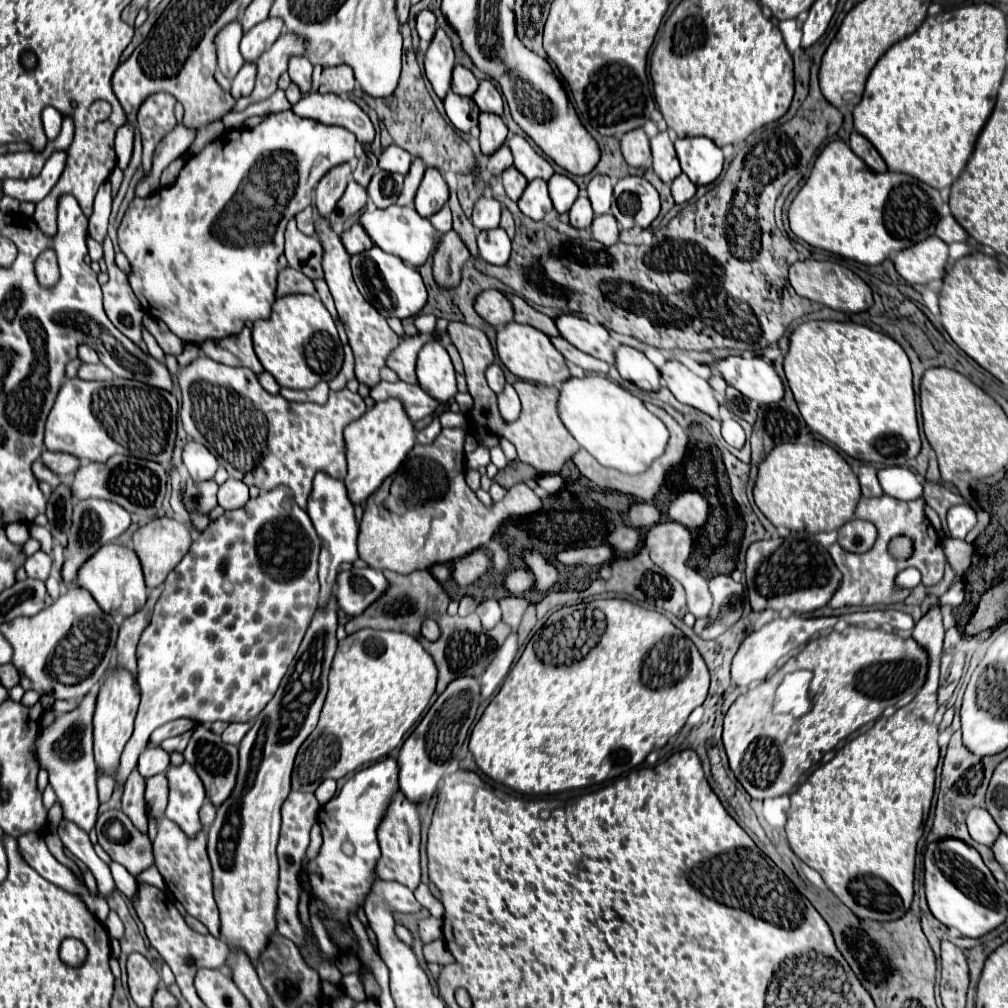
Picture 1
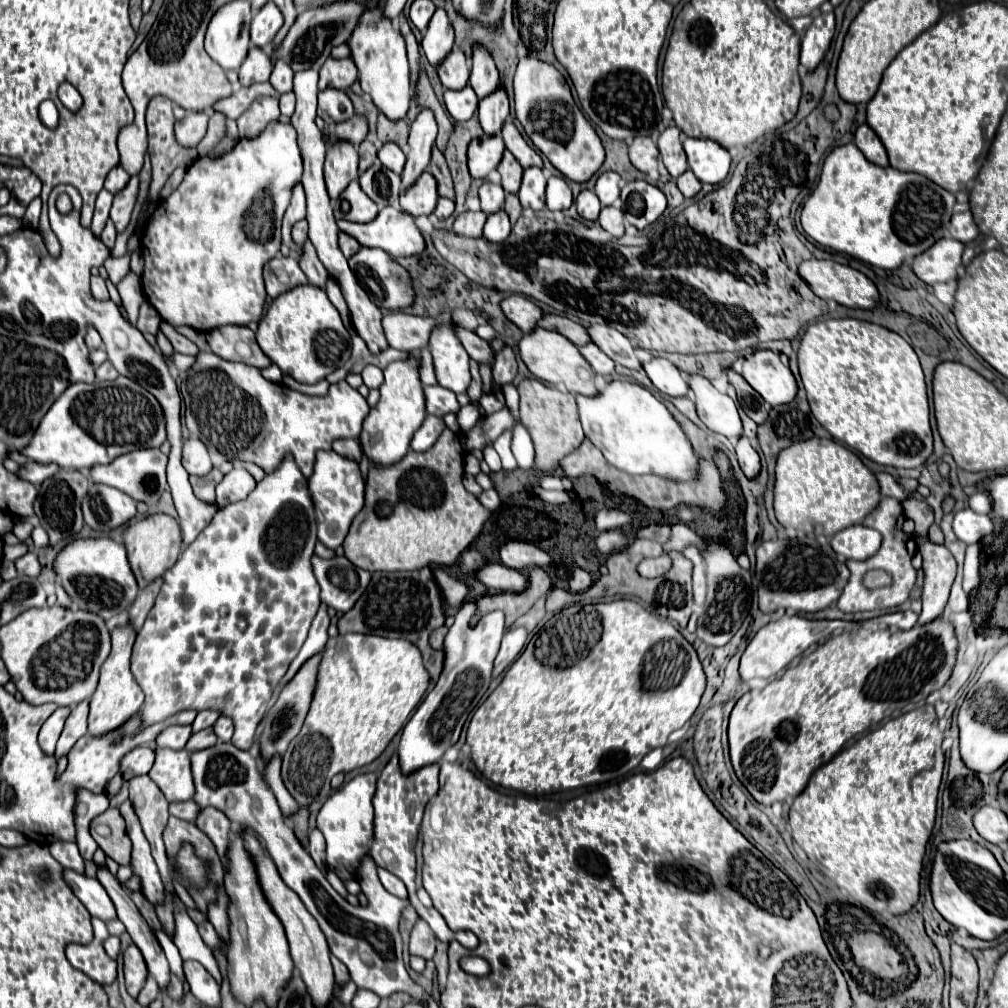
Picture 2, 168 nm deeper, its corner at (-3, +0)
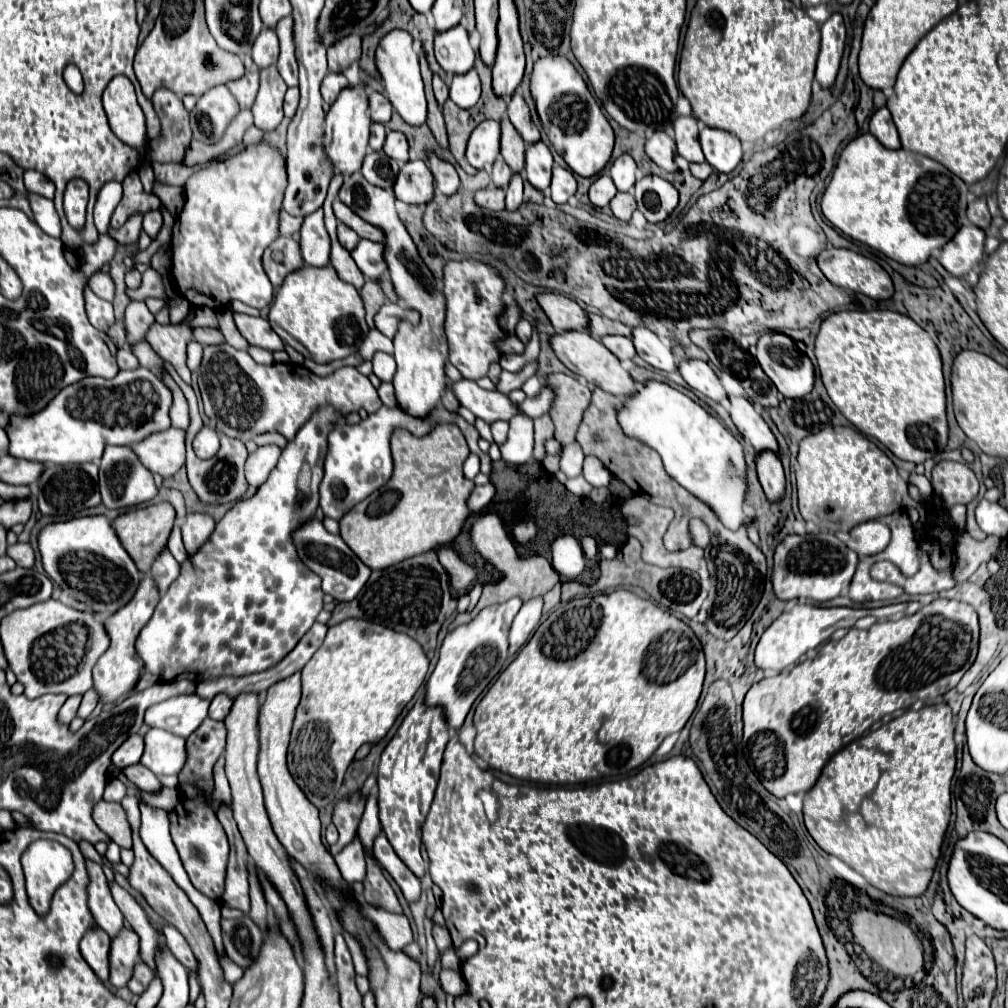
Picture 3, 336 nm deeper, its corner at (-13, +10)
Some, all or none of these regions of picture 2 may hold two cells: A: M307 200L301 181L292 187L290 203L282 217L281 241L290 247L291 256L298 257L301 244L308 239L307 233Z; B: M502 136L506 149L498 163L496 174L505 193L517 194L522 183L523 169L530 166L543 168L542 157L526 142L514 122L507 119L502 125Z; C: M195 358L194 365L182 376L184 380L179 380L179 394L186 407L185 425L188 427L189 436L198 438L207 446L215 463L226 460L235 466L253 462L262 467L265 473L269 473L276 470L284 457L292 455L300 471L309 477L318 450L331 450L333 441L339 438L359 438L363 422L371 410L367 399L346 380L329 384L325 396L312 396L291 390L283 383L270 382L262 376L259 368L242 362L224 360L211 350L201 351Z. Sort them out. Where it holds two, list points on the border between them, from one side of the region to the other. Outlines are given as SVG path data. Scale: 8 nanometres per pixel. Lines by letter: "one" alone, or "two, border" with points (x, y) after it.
A: two, border (304, 219), (299, 219), (290, 231), (290, 238), (300, 245)
B: two, border (506, 149), (514, 158), (523, 168)
C: one

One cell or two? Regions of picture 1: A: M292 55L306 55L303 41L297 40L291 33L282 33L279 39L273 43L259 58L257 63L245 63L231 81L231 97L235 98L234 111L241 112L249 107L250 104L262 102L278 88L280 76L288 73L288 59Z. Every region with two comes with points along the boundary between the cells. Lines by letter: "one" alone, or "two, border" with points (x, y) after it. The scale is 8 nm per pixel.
A: two, border (256, 63), (253, 88), (248, 95), (239, 97), (236, 100)

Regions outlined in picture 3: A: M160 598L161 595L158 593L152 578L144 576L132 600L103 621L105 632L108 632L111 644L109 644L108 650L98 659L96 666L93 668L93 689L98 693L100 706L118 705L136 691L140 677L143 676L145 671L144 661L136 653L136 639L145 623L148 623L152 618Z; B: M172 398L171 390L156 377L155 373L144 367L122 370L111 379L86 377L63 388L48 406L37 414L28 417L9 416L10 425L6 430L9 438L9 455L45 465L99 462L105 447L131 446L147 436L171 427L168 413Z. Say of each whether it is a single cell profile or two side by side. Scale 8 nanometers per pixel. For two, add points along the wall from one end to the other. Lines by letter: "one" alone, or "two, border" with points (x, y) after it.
A: one
B: one

